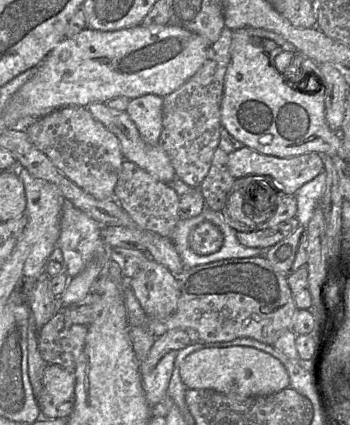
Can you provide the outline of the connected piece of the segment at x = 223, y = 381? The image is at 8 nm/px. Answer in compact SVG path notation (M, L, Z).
M206 347L186 357L180 377L187 389L207 389L233 397L268 396L290 387L284 365L272 355L252 347Z

